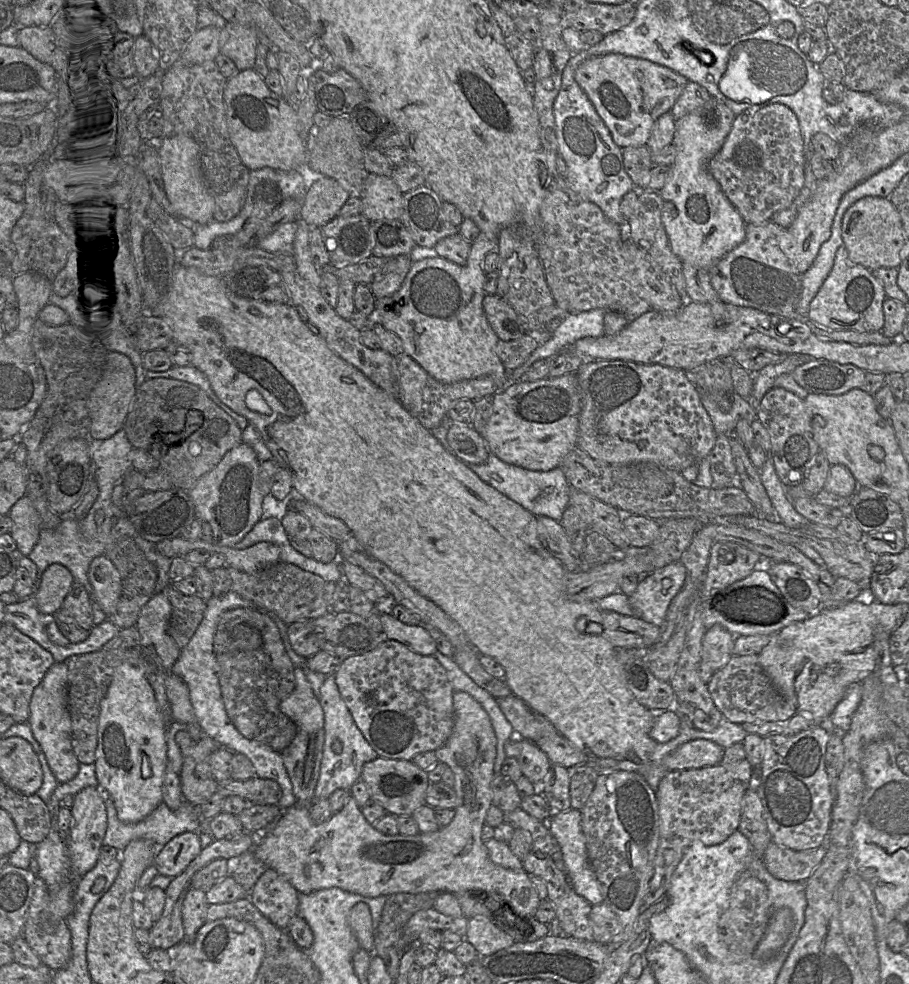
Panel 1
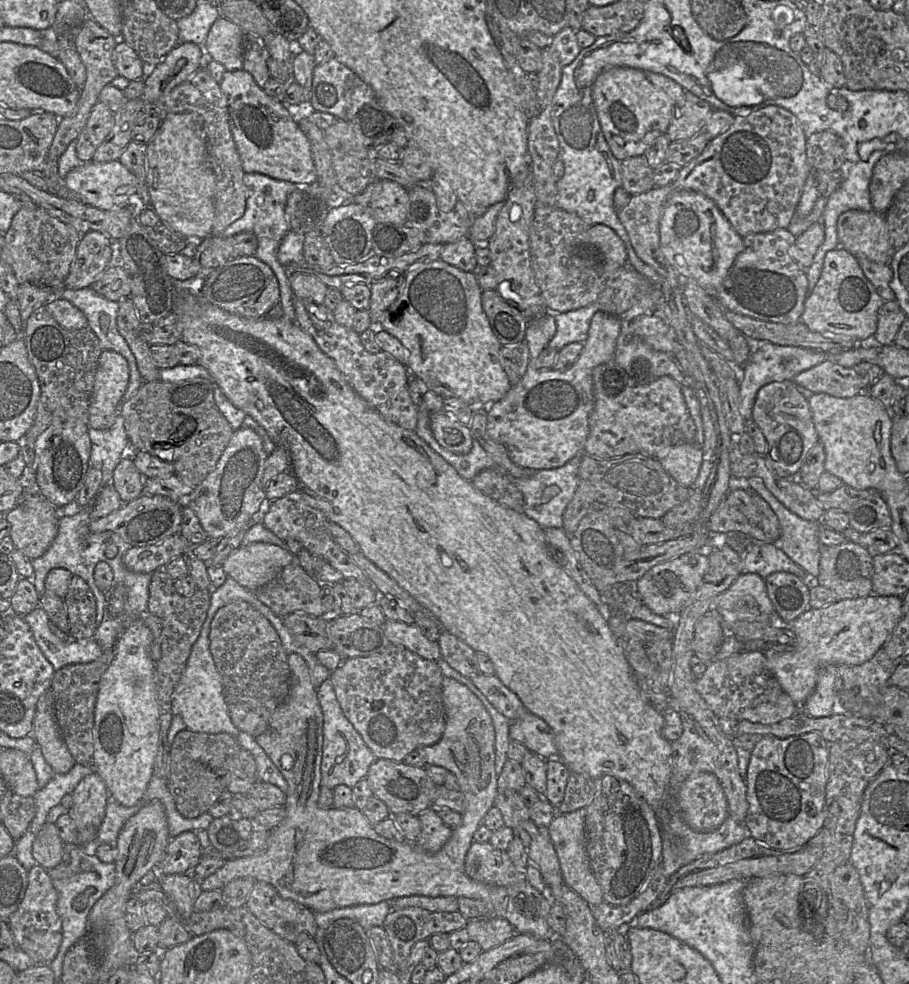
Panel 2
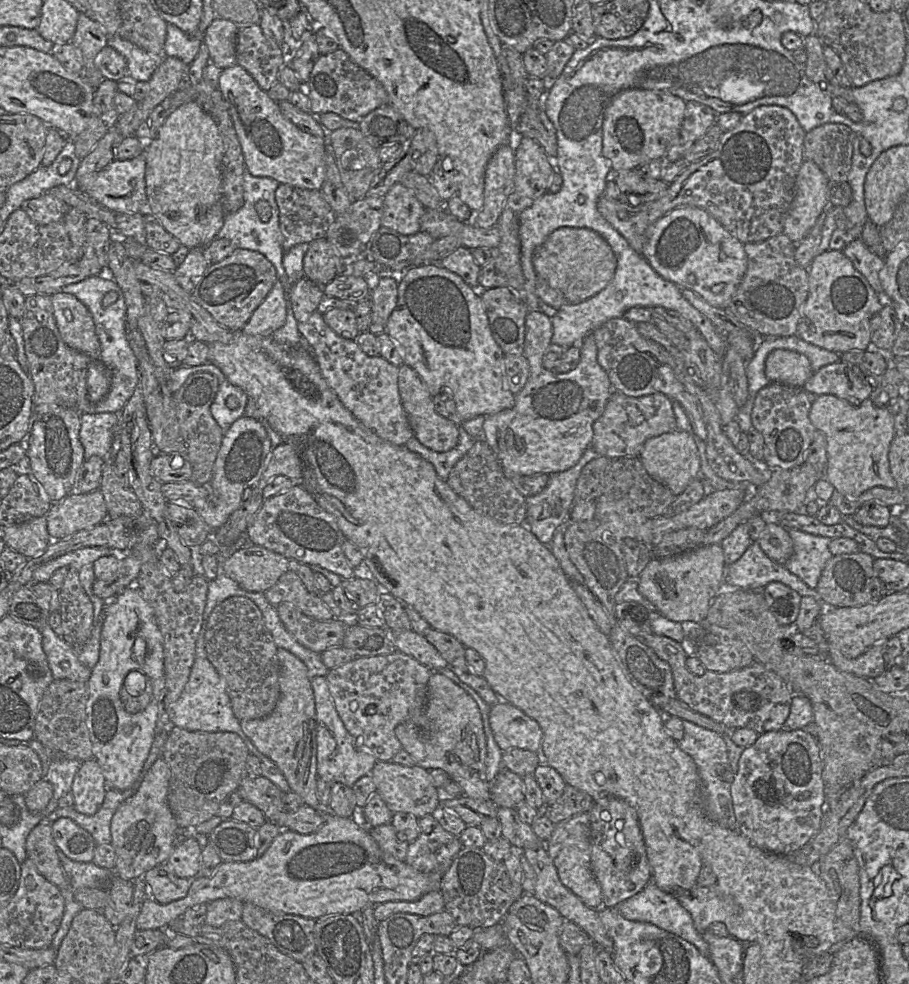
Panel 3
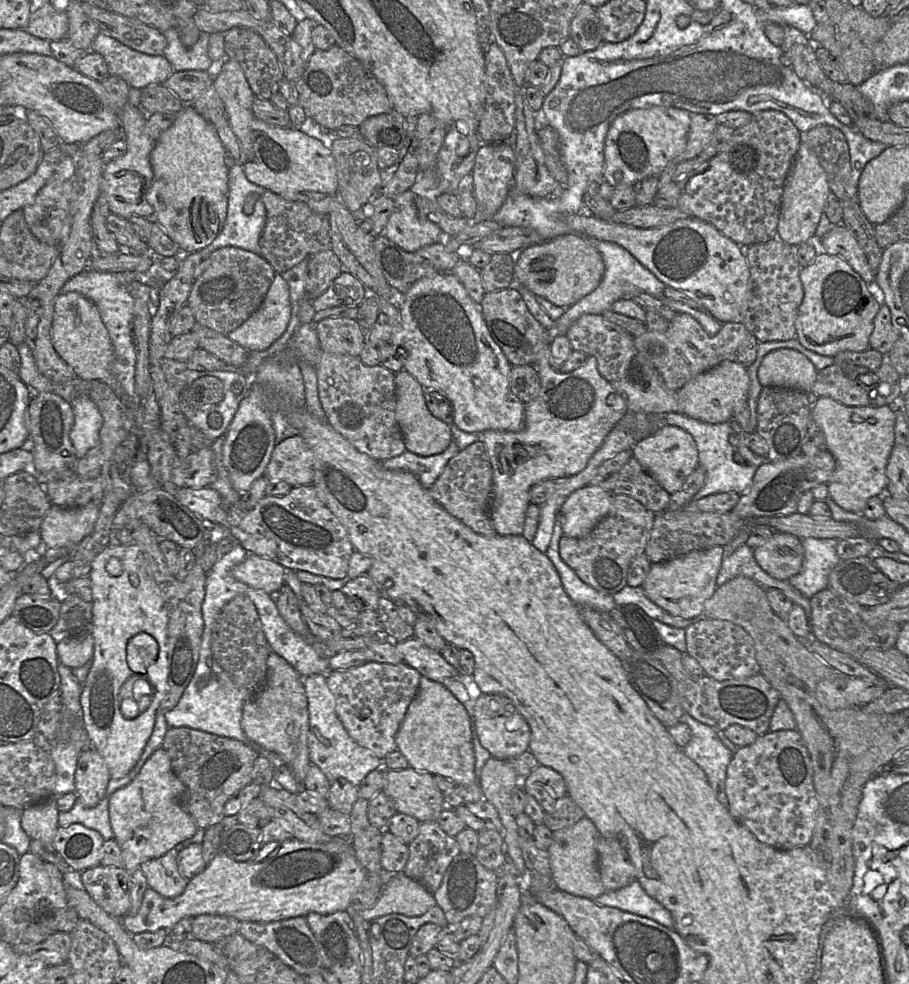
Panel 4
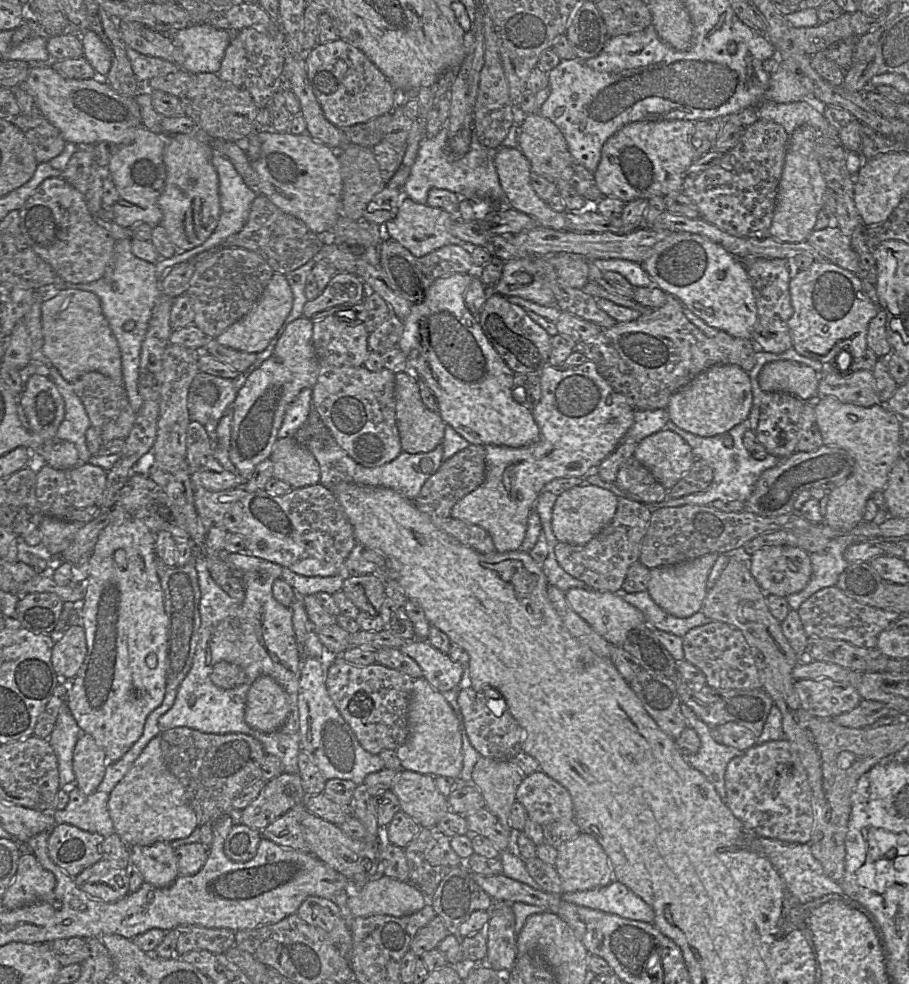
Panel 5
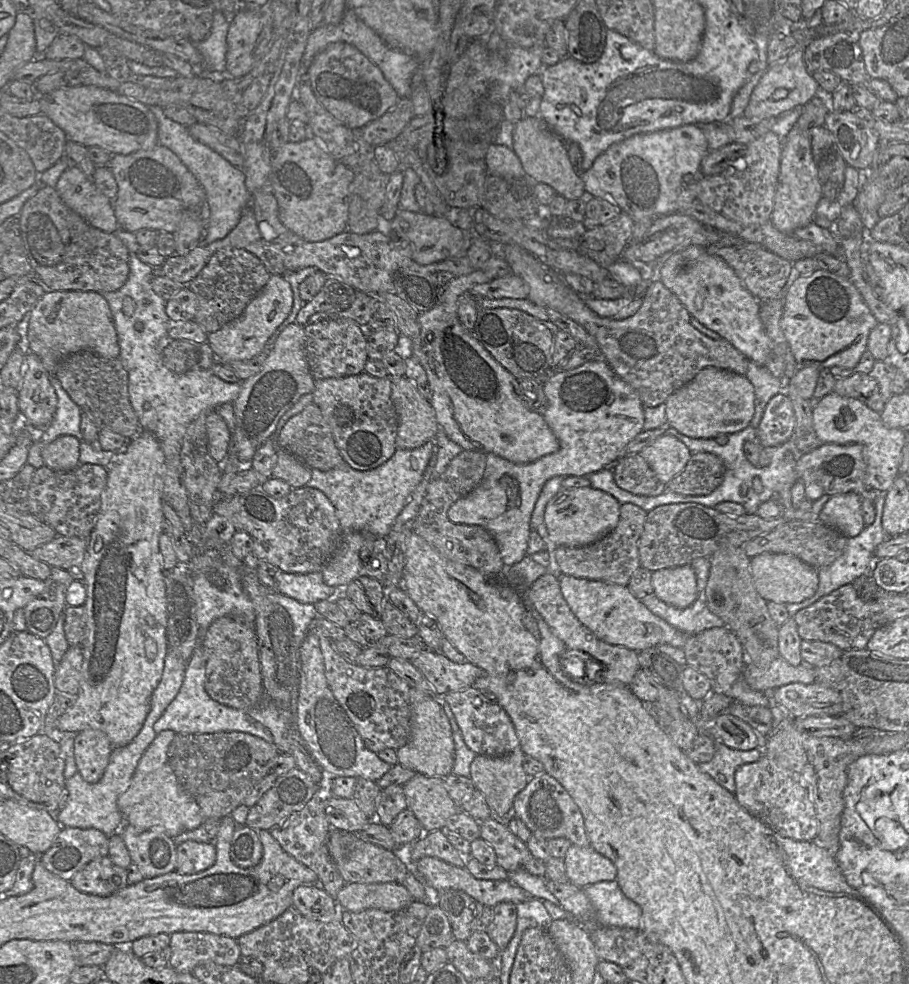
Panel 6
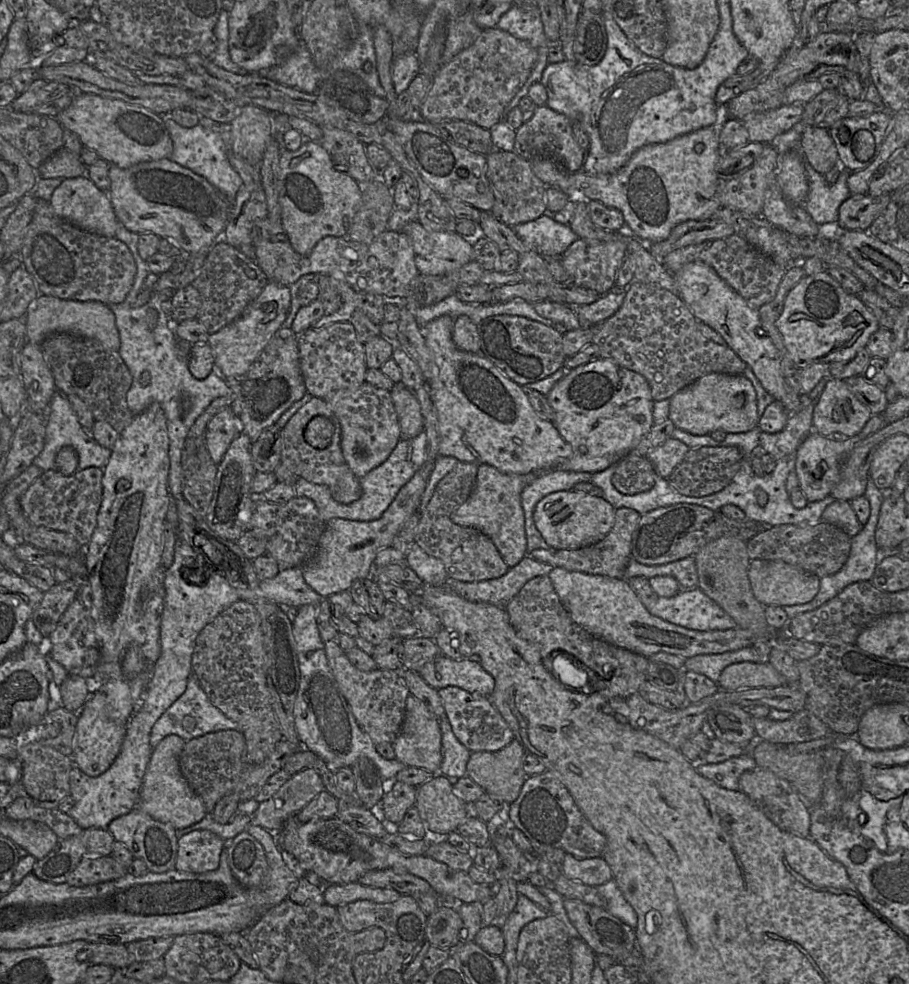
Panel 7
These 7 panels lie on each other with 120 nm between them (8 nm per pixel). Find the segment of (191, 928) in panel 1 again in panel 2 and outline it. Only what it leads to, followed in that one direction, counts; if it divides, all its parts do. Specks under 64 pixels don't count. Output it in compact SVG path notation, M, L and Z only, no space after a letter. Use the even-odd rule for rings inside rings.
M158 875L161 889L175 903L181 918L188 919L194 911L194 903L201 893L199 883L190 875Z

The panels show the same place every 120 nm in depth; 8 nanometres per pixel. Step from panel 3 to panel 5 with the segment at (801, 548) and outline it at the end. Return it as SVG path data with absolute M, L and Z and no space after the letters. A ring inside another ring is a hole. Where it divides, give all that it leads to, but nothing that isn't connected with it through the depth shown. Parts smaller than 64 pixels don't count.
M842 535L833 538L823 552L809 554L811 579L803 590L786 597L791 610L797 610L817 591L837 584L840 574L849 566L844 552L852 544L855 544L853 535Z

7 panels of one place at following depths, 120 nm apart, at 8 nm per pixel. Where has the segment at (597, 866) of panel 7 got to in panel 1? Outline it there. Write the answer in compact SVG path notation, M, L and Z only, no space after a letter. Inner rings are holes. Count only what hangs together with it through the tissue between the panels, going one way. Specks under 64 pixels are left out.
M570 808L566 811L554 812L547 823L551 834L560 847L563 871L566 873L574 891L585 898L591 905L602 903L604 901L602 887L588 858L586 839L581 828L581 811Z

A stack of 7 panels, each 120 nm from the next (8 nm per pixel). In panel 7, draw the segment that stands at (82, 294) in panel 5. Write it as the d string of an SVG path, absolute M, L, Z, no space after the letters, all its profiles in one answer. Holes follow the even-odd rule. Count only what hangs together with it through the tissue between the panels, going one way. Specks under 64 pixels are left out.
M40 294L24 317L27 342L41 345L52 333L69 333L98 340L107 349L119 351L120 337L114 312L99 301L76 301Z

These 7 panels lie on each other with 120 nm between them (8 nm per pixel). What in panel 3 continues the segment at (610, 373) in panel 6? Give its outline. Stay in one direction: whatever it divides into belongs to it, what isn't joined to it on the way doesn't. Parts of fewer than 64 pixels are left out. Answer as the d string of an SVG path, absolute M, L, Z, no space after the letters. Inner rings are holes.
M541 310L531 311L526 317L525 327L524 356L530 364L529 379L524 388L515 394L514 407L487 416L483 426L483 438L495 452L506 476L554 474L575 466L591 446L593 425L603 414L606 403L615 391L607 372L598 363L597 345L591 333L579 344L581 359L576 368L567 373L559 373L547 370L543 365L544 355L552 344L551 318Z

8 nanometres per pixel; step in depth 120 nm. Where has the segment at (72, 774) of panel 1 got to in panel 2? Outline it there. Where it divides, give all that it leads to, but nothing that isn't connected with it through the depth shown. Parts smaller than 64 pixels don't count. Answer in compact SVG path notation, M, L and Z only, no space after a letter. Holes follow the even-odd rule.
M51 690L44 692L37 702L32 736L54 774L66 774L75 765L56 721Z

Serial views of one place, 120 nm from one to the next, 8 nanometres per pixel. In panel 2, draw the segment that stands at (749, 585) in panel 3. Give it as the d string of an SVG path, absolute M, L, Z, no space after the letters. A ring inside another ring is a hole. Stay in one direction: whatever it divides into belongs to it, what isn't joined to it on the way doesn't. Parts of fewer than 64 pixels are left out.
M771 541L753 543L743 555L742 573L756 573L766 579L775 572L792 573L809 588L816 586L817 578L793 562L776 543Z

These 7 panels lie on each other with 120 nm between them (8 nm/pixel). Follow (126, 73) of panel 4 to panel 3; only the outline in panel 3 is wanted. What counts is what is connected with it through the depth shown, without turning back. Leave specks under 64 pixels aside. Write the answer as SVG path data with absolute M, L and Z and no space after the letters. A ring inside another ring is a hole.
M118 35L109 36L107 45L119 52L126 60L128 77L134 82L148 81L165 59L165 55L148 53L134 43Z

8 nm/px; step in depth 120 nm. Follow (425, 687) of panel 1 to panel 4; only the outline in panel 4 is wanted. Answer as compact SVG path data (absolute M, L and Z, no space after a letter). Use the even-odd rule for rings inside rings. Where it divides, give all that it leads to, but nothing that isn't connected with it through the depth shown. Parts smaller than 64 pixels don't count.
M369 661L346 670L329 670L327 686L335 698L335 710L350 737L381 760L397 750L396 734L416 696L422 675L405 662Z

